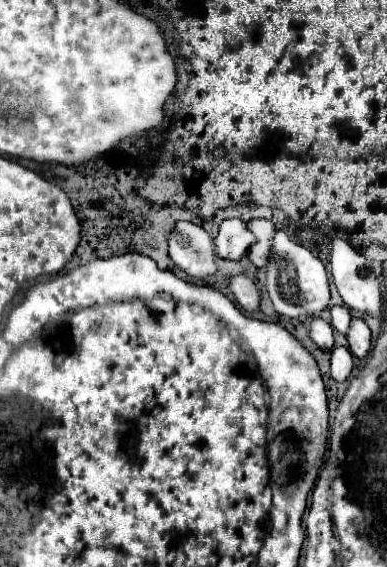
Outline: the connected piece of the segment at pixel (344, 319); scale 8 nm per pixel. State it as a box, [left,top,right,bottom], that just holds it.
[326,306,352,334]

